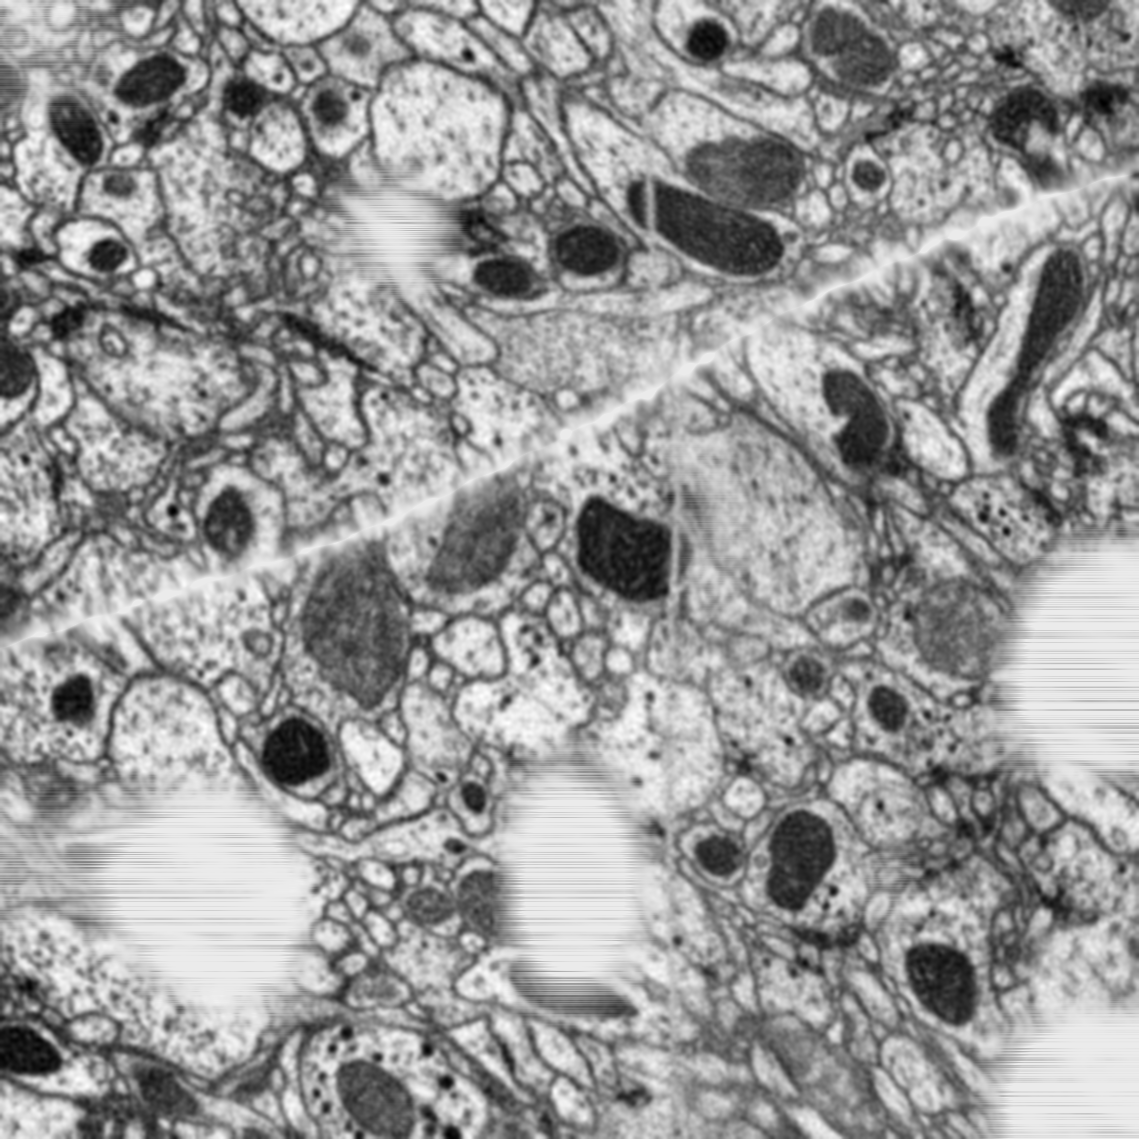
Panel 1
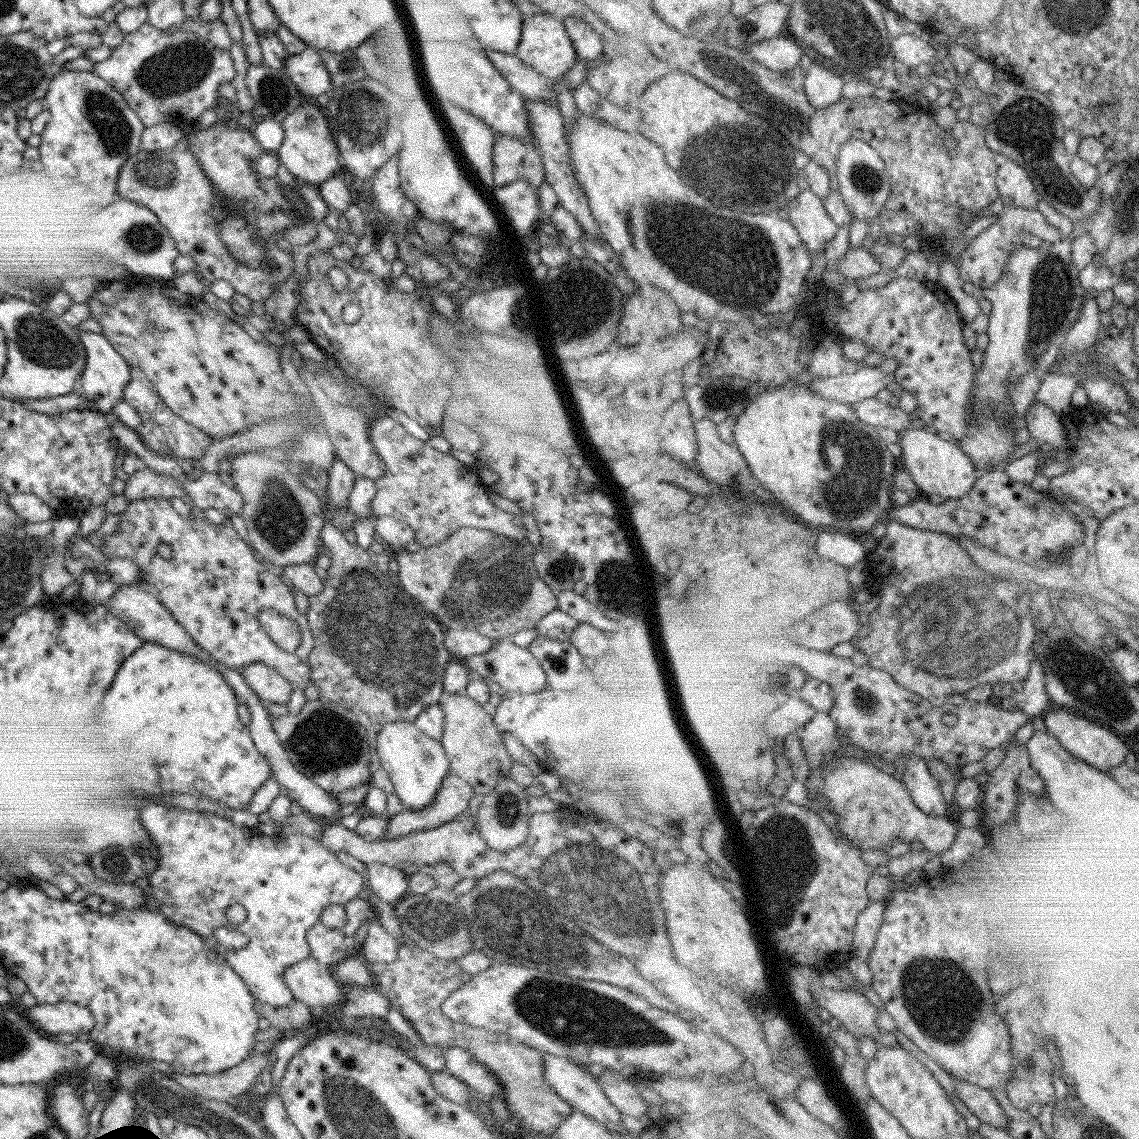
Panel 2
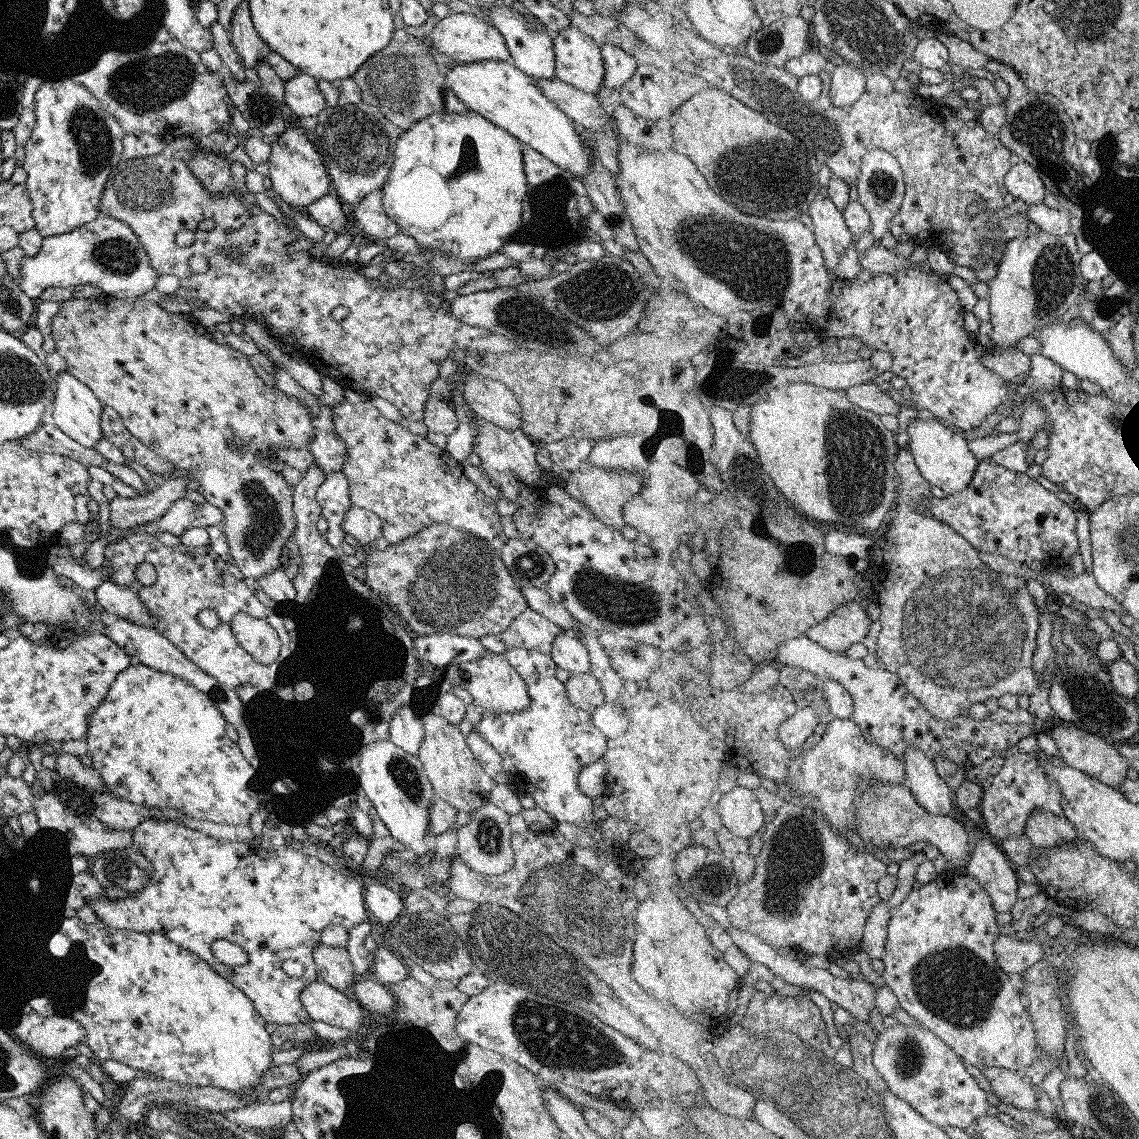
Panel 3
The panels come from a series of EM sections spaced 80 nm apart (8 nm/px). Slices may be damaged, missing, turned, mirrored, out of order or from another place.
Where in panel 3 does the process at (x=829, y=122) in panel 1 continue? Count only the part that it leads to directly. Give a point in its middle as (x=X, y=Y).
(x=848, y=85)

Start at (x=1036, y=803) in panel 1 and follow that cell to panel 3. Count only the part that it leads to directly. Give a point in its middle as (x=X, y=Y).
(x=1045, y=829)

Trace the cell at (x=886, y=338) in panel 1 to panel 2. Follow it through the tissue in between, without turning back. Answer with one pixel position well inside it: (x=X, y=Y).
(x=866, y=384)

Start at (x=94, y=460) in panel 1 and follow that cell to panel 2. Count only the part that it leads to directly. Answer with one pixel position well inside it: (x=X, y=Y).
(x=163, y=434)

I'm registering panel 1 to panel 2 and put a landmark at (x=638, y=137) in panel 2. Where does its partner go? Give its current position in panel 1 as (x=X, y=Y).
(x=650, y=146)

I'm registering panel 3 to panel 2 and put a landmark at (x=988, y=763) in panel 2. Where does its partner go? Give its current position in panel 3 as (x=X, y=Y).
(x=995, y=770)

